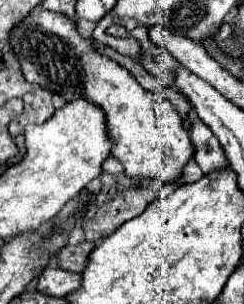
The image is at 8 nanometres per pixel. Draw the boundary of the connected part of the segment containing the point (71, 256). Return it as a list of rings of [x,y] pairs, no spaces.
[[[82,242],[78,246],[64,246],[58,252],[58,266],[68,270],[68,272],[78,272],[82,274],[84,268],[88,266],[90,252],[94,250],[94,242]]]

